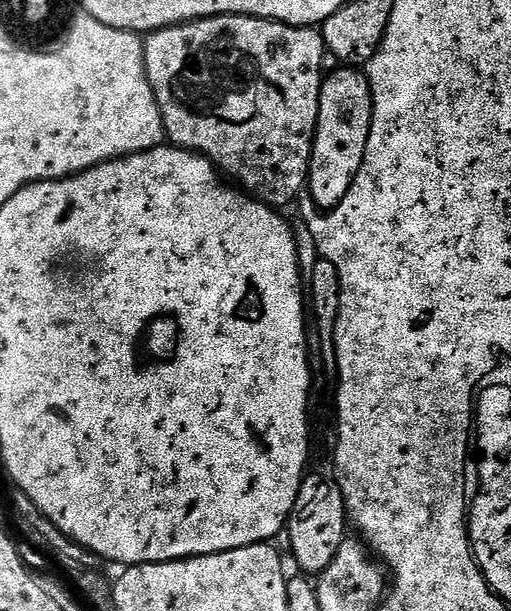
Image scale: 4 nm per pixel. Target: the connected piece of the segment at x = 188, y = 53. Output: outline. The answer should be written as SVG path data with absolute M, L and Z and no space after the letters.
M209 16L203 20L190 20L187 24L177 24L171 28L162 28L151 32L144 40L144 62L146 77L154 91L158 109L162 115L162 126L171 145L188 148L205 156L219 173L231 176L231 181L237 182L253 199L271 206L290 204L298 195L303 195L310 179L310 155L314 145L314 131L318 125L320 110L320 90L324 79L322 63L328 60L326 43L317 27L297 28L291 24L281 24L275 20L265 20L255 16Z

